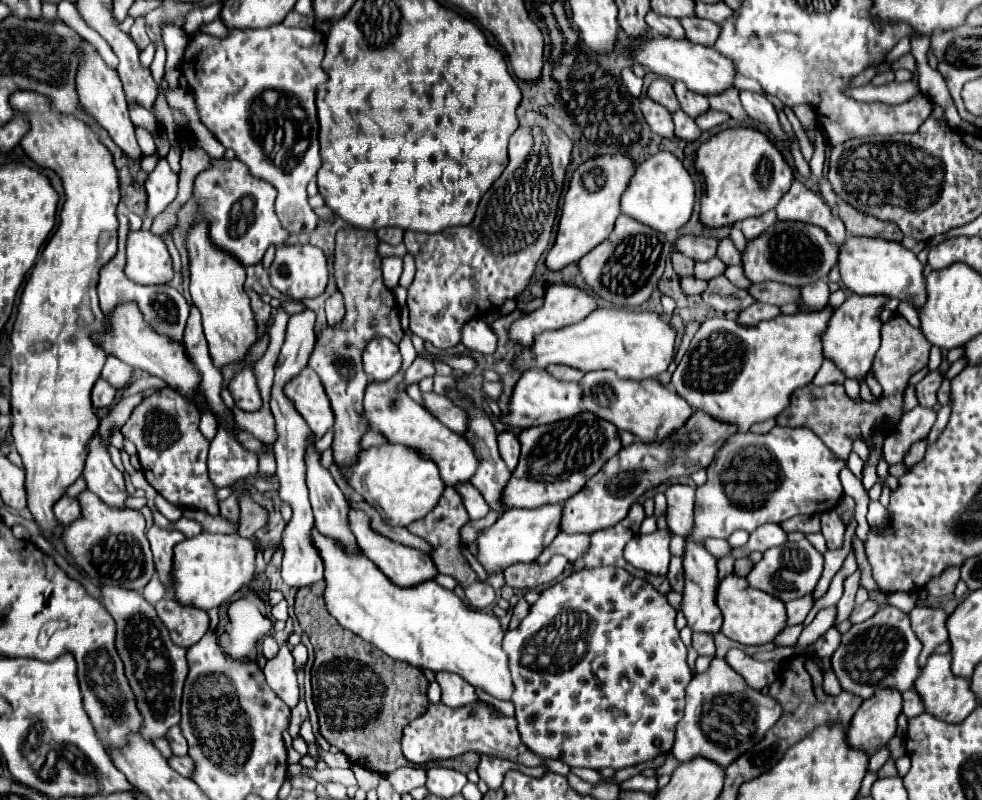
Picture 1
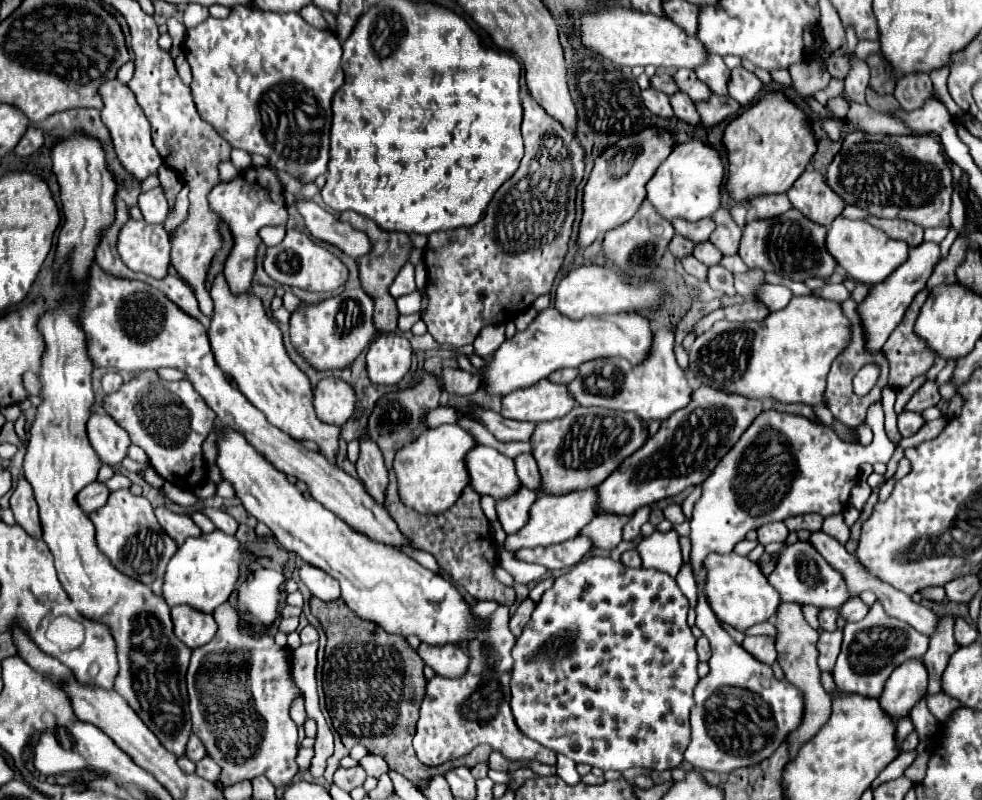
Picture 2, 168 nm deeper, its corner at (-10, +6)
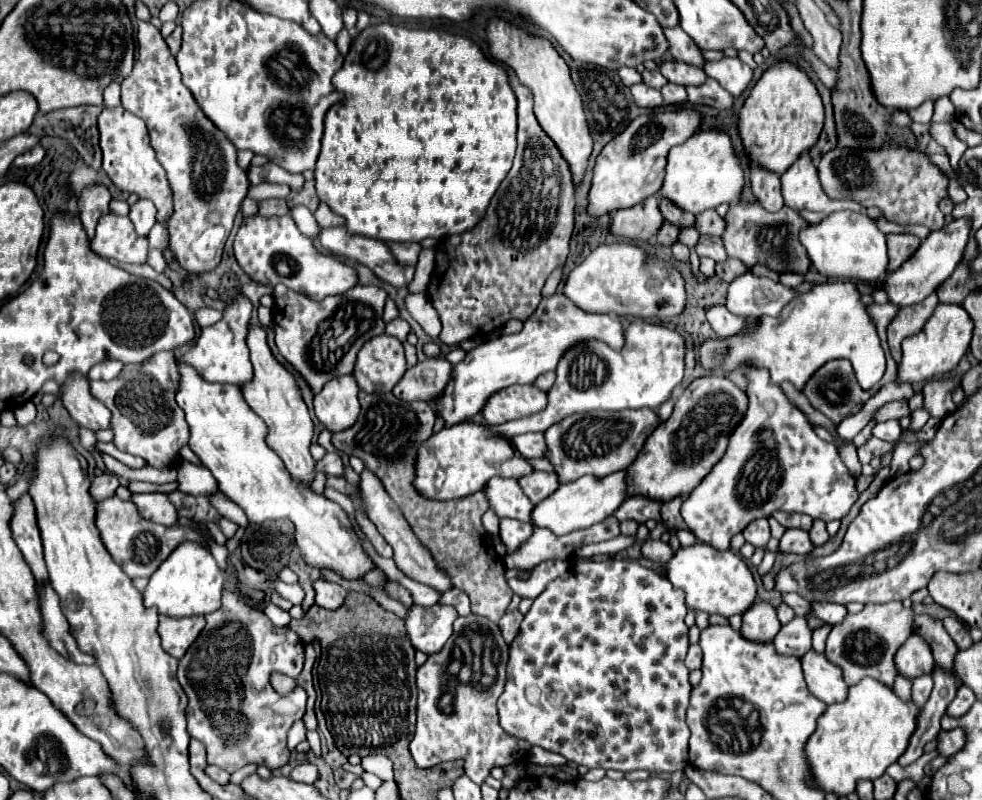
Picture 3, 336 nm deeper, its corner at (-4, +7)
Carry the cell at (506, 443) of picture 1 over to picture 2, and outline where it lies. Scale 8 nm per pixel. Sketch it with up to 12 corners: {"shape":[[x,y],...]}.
{"shape":[[531,454],[515,460],[519,480],[543,494],[537,462]]}

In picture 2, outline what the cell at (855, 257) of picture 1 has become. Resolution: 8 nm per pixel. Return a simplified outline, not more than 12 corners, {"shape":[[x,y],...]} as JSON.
{"shape":[[835,218],[827,252],[855,282],[883,282],[909,246]]}

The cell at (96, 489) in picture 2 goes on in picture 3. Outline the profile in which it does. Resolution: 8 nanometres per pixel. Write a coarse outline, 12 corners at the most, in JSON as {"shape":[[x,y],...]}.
{"shape":[[103,473],[91,481],[95,503],[113,497],[119,487],[117,475]]}

